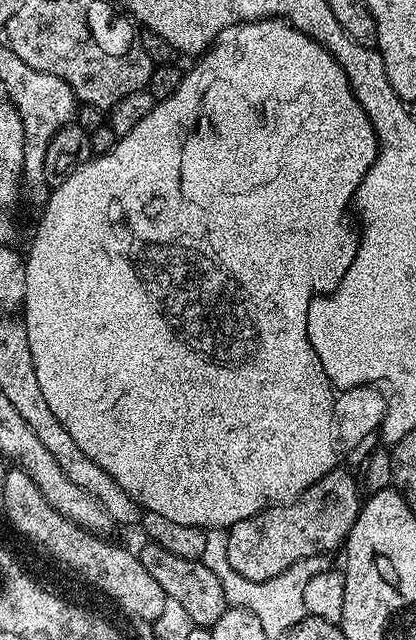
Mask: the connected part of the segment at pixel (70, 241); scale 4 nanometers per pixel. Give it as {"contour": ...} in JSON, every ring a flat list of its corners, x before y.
{"contour":[[276,18,249,20,246,24,233,24,230,28,224,28,213,39,213,44,208,50,200,53,197,62,198,64,190,72,186,71,182,75,175,94,171,94,166,100,156,101,147,118,143,118,143,122,138,122,135,130,120,137,110,152,94,155,93,159,79,166,79,170,75,170,71,178,56,185,48,193,44,201,46,202,45,213,42,214,41,221,37,224,37,233,29,244,29,254,24,257,26,294,23,303,23,311,25,310,23,323,27,330,27,342,31,346,31,358,35,362,35,374,43,390,43,399,47,401,51,414,55,414,55,418,63,422,67,434,71,434,71,438,79,445,79,450,83,450,83,454,87,454,91,462,99,462,99,466,103,466,103,470,107,470,107,474,111,474,111,478,115,478,115,482,119,482,119,486,123,486,123,490,127,490,127,494,131,494,131,498,135,498,135,502,140,504,145,512,163,514,163,518,171,518,171,522,183,522,183,526,195,526,206,530,210,528,228,530,235,522,243,522,243,518,259,516,266,508,272,508,275,504,288,504,296,496,306,492,312,484,319,482,319,478,326,476,332,468,342,467,341,459,348,452,355,451,372,432,374,435,380,429,387,403,386,397,380,396,373,388,349,388,346,392,332,392,329,389,329,380,325,377,328,376,326,369,322,368,307,338,309,303,314,296,324,296,330,290,337,288,339,282,345,279,347,270,355,262,359,236,351,219,351,205,353,196,360,189,367,170,371,170,377,157,377,130,371,126,371,118,367,118,360,100,355,98,353,83,347,82,345,65,335,62,335,58,331,58,326,48,319,46,316,40,312,40,298,28,292,28,286,20]]}

